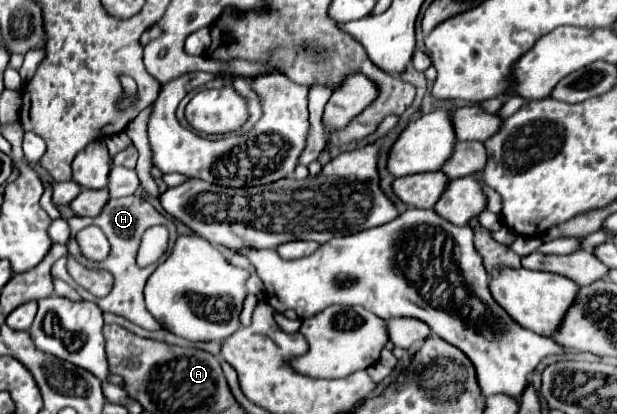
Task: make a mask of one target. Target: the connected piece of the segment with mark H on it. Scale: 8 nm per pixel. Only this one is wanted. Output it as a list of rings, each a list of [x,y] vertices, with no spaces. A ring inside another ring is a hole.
[[[130,195],[130,197],[120,197],[120,199],[110,199],[110,201],[108,201],[108,203],[106,203],[106,205],[104,205],[104,209],[102,209],[102,213],[100,213],[100,215],[98,215],[98,217],[92,217],[92,219],[88,219],[88,217],[70,217],[70,219],[68,219],[68,225],[70,225],[70,231],[72,231],[72,233],[76,233],[76,231],[80,231],[80,229],[82,229],[82,227],[86,227],[86,225],[98,225],[98,227],[100,227],[100,229],[102,229],[102,231],[104,231],[104,233],[106,233],[106,237],[108,237],[108,241],[110,241],[110,247],[112,247],[112,251],[110,251],[110,255],[108,255],[108,259],[106,259],[106,261],[102,261],[102,263],[86,263],[86,261],[82,261],[82,263],[84,263],[84,265],[90,265],[90,267],[98,267],[98,269],[102,269],[102,271],[110,271],[110,273],[112,273],[112,277],[114,277],[114,287],[112,287],[112,291],[110,291],[110,293],[108,293],[108,295],[106,295],[106,297],[94,297],[94,295],[90,295],[90,293],[88,293],[88,291],[86,291],[86,289],[84,289],[84,287],[80,287],[80,285],[78,285],[78,283],[76,283],[76,281],[72,281],[72,277],[70,277],[70,275],[68,275],[68,271],[66,271],[66,257],[62,257],[62,259],[58,259],[58,261],[56,261],[56,263],[54,263],[54,267],[52,267],[52,275],[54,275],[54,277],[58,277],[58,279],[64,279],[64,281],[66,281],[66,283],[68,283],[68,285],[70,285],[70,287],[74,287],[74,289],[76,289],[76,291],[78,291],[78,293],[80,293],[80,295],[82,295],[82,299],[88,299],[88,301],[94,301],[94,303],[96,303],[96,305],[98,305],[98,307],[100,307],[100,309],[102,309],[102,311],[104,311],[104,313],[114,313],[114,315],[122,315],[122,317],[126,317],[126,319],[128,319],[128,321],[132,321],[132,323],[136,323],[136,325],[140,325],[140,327],[144,327],[144,329],[150,329],[150,331],[156,331],[156,329],[160,329],[160,323],[158,323],[158,321],[156,321],[156,319],[154,319],[154,317],[152,317],[152,315],[150,315],[150,313],[148,313],[148,311],[146,311],[146,307],[144,307],[144,297],[142,297],[142,291],[144,291],[144,285],[146,285],[146,279],[148,279],[148,277],[150,277],[150,273],[152,273],[152,271],[154,271],[154,269],[156,269],[156,263],[162,263],[162,261],[164,261],[164,259],[166,259],[166,257],[168,257],[168,253],[170,253],[170,249],[172,249],[172,245],[174,245],[174,241],[176,241],[176,237],[178,237],[178,233],[176,233],[176,227],[174,227],[174,223],[172,223],[172,221],[170,221],[170,219],[166,219],[166,217],[164,217],[164,215],[162,215],[162,213],[158,213],[158,211],[156,211],[156,209],[154,209],[154,207],[152,207],[152,205],[150,205],[150,203],[148,203],[148,201],[146,201],[146,199],[144,199],[144,197],[140,197],[140,195]],[[152,225],[166,225],[166,229],[168,229],[168,233],[170,233],[170,247],[168,247],[168,251],[166,251],[166,253],[164,253],[164,255],[162,255],[162,259],[160,259],[160,261],[156,261],[156,263],[154,263],[154,265],[148,265],[148,267],[138,267],[138,265],[136,265],[136,251],[138,251],[138,245],[140,245],[140,237],[142,237],[142,233],[144,233],[144,231],[146,231],[146,229],[148,229],[148,227],[152,227]]]

